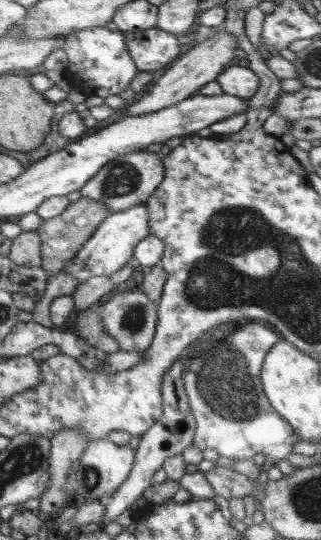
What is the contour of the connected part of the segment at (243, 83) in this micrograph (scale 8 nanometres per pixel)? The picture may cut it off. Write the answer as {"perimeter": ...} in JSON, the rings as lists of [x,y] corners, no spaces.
{"perimeter":[[[236,63],[225,67],[215,80],[225,94],[250,99],[259,90],[259,77],[250,68],[243,68]]]}

